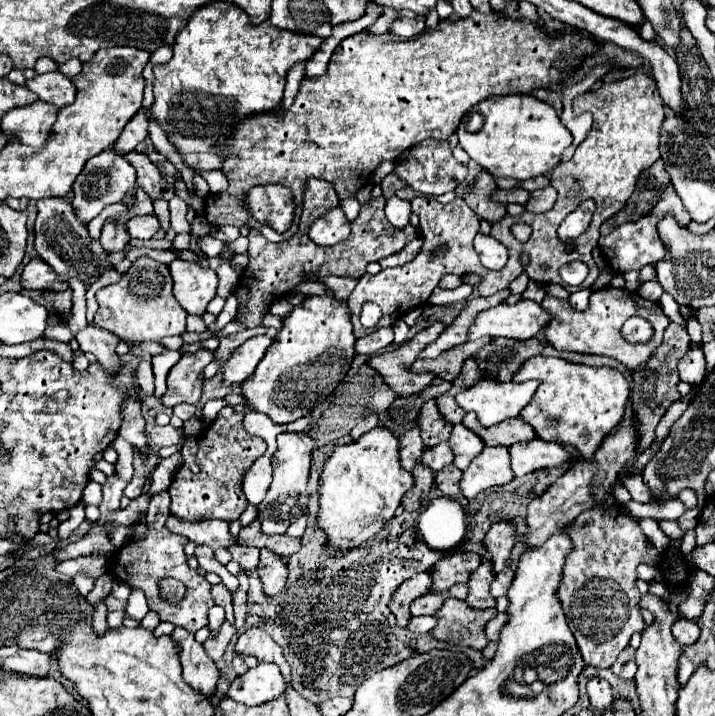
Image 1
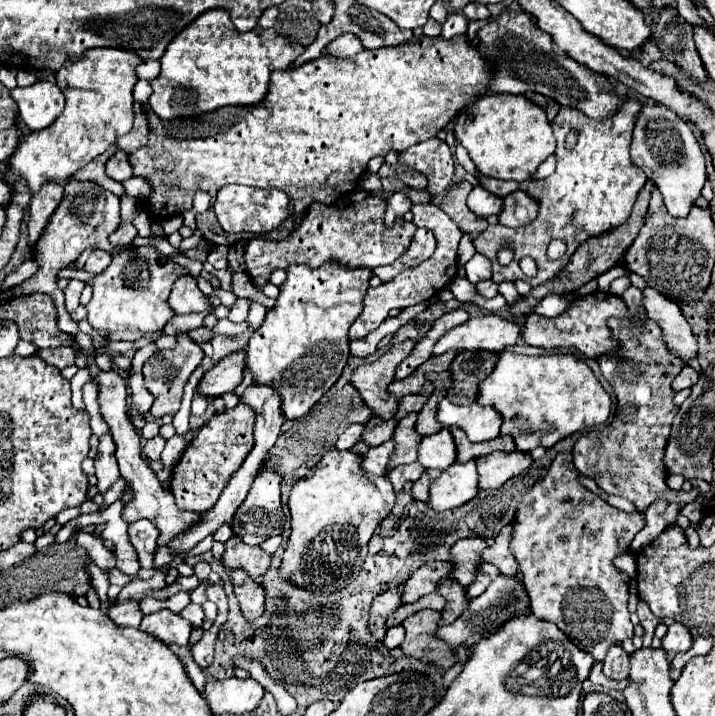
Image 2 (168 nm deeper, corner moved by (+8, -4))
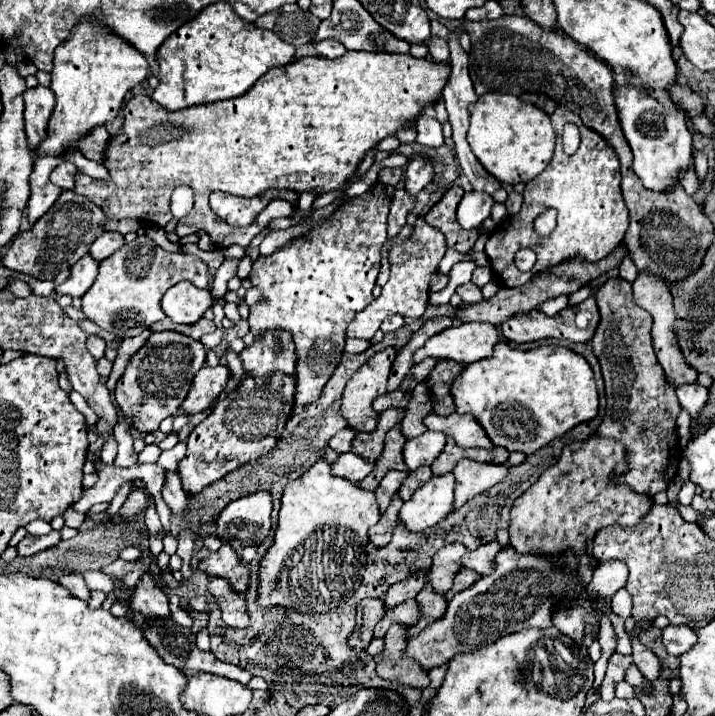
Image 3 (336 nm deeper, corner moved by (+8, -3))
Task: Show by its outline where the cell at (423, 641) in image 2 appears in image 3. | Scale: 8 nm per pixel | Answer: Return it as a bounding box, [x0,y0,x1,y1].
[376,625,430,689]

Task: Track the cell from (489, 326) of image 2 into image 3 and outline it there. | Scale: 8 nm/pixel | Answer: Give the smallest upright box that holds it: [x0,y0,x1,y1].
[414,323,500,365]

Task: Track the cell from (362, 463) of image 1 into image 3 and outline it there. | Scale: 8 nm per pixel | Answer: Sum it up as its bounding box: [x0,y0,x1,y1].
[256,459,378,639]

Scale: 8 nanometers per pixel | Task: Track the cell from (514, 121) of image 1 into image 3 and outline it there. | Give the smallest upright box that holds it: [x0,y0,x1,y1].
[468,93,556,185]

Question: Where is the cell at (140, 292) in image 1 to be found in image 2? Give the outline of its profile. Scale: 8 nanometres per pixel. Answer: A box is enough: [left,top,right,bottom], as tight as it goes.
[86,246,186,332]

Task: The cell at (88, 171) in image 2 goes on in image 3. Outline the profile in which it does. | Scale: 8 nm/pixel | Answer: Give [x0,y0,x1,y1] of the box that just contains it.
[50,161,76,191]

